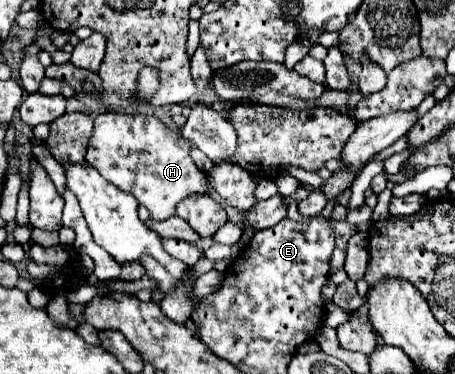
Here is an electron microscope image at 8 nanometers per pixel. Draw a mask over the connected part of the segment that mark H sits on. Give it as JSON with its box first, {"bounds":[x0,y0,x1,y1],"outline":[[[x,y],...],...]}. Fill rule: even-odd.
{"bounds":[86,111,208,221],"outline":[[[106,111],[96,117],[94,125],[94,137],[90,139],[86,161],[92,163],[92,167],[96,167],[96,171],[100,171],[100,175],[104,175],[104,179],[108,179],[112,185],[126,193],[132,193],[138,205],[150,211],[150,217],[154,221],[164,221],[172,217],[176,205],[184,197],[194,193],[208,193],[208,181],[190,157],[192,143],[184,137],[178,137],[174,131],[166,129],[166,125],[154,115],[146,115],[144,111]]]}

